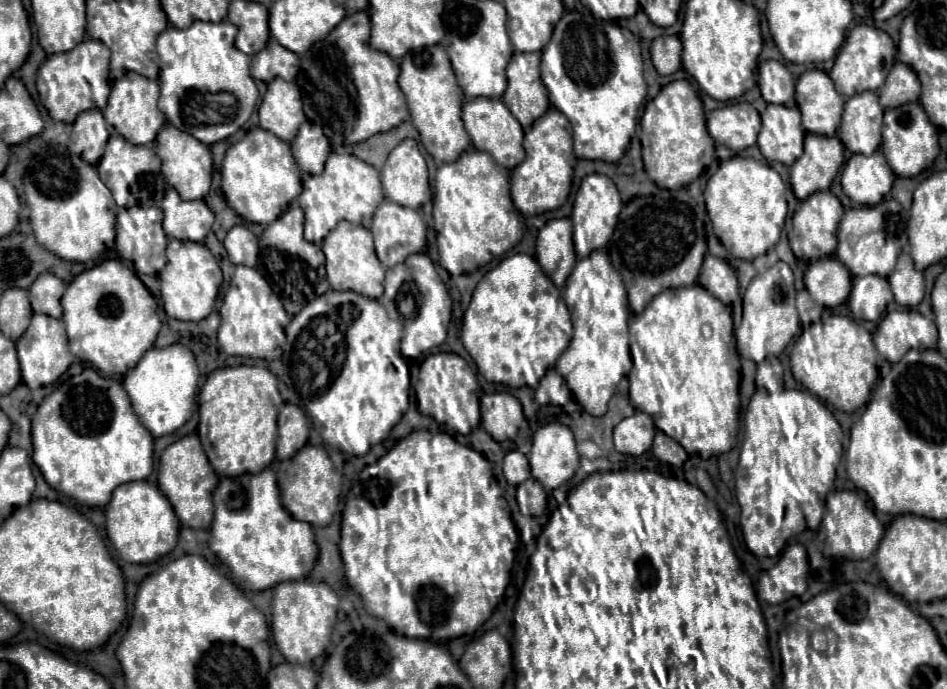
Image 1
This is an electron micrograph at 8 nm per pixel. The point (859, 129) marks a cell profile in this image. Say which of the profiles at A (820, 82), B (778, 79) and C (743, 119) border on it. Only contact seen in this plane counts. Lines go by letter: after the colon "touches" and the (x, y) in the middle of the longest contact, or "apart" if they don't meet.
A: touches (841, 117)
B: apart
C: apart

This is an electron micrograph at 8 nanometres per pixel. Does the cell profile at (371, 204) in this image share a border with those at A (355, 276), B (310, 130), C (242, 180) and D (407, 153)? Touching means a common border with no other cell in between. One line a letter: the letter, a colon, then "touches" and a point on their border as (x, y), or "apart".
A: touches (338, 223)
B: touches (323, 168)
C: touches (301, 185)
D: touches (381, 185)

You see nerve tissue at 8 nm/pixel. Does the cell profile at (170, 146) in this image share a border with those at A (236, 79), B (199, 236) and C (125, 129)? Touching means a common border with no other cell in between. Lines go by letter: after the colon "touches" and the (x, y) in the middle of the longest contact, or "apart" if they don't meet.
A: touches (188, 134)
B: touches (181, 196)
C: touches (157, 134)

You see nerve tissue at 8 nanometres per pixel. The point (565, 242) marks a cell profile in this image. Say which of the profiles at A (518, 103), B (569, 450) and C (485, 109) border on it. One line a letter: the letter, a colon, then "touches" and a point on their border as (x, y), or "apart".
A: apart
B: apart
C: apart

